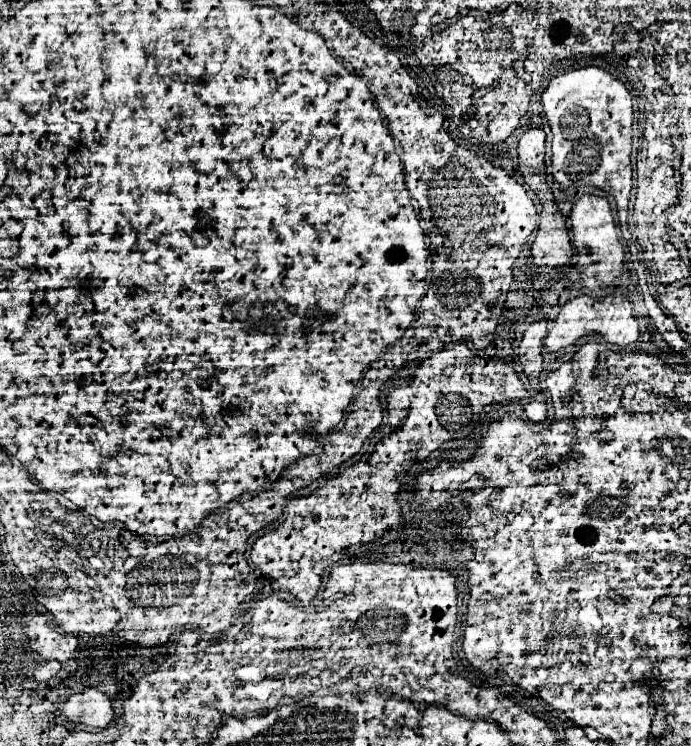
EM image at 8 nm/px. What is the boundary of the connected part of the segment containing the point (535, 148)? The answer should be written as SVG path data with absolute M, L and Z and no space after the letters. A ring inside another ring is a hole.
M531 128L519 140L519 172L533 190L545 188L545 132L541 128Z

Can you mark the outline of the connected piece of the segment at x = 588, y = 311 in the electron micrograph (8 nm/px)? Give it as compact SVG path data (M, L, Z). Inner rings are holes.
M579 296L575 300L569 300L557 320L553 322L551 330L543 338L543 344L549 352L561 352L567 346L573 346L581 336L589 334L599 334L605 338L609 344L617 346L631 346L633 342L639 340L639 324L637 318L633 316L633 306L625 296L605 296L605 298L589 298L589 296Z

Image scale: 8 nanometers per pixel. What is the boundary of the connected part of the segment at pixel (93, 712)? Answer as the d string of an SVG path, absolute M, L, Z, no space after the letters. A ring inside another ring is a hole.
M89 688L69 696L63 712L71 722L87 724L93 728L107 728L113 722L111 700L97 688Z

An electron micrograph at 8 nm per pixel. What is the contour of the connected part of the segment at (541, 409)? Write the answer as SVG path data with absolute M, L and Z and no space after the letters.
M532 400L524 409L527 418L532 422L542 422L548 418L546 405L543 402Z

